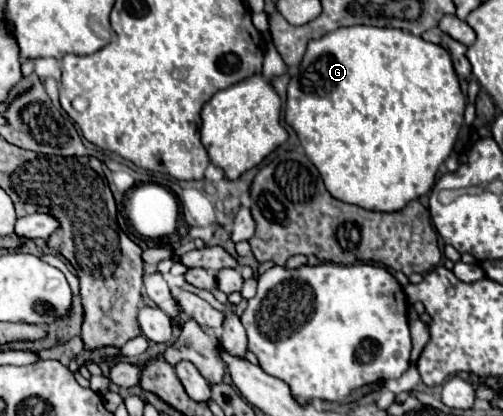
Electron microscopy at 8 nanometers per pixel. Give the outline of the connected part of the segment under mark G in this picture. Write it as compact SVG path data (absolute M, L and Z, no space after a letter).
M340 27L338 31L332 31L330 35L324 35L322 39L316 39L316 41L308 43L306 55L300 63L300 73L296 77L292 77L290 85L288 85L286 123L292 125L294 131L298 133L298 139L300 139L304 151L306 151L308 159L314 163L314 167L318 167L318 171L322 175L322 181L326 183L326 189L330 191L330 195L334 195L334 199L358 205L358 207L368 209L368 211L392 213L392 211L400 211L410 201L426 195L432 189L440 165L450 157L450 153L454 149L458 131L460 131L462 121L464 121L464 107L466 107L466 99L462 95L460 81L454 73L450 55L444 47L428 43L422 37L416 37L416 35L410 35L408 31L398 31L398 29Z

